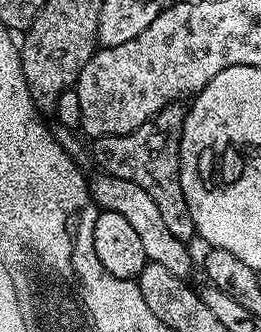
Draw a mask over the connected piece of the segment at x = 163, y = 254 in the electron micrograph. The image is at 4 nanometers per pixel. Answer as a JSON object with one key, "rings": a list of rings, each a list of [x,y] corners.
{"rings":[[[98,175],[95,181],[93,178],[89,182],[89,187],[90,195],[99,210],[116,211],[116,215],[122,216],[139,233],[140,243],[144,243],[144,255],[147,261],[155,261],[160,263],[160,267],[168,267],[172,275],[183,279],[189,278],[190,253],[186,250],[189,249],[187,242],[176,239],[176,235],[168,231],[168,226],[165,225],[156,202],[153,201],[152,195],[148,195],[148,191],[136,187],[136,183],[128,183],[128,179],[105,175]]]}

